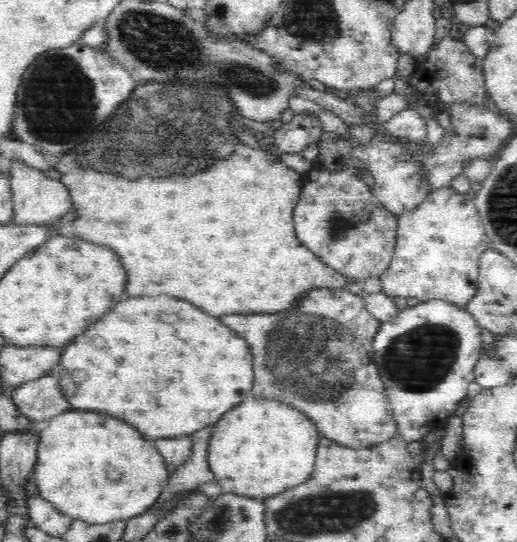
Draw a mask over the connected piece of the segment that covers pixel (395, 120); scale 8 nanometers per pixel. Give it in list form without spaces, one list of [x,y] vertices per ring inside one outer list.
[[[408,108],[389,117],[390,121],[379,122],[378,127],[400,141],[407,139],[413,143],[423,142],[426,138],[426,123],[412,108]]]

